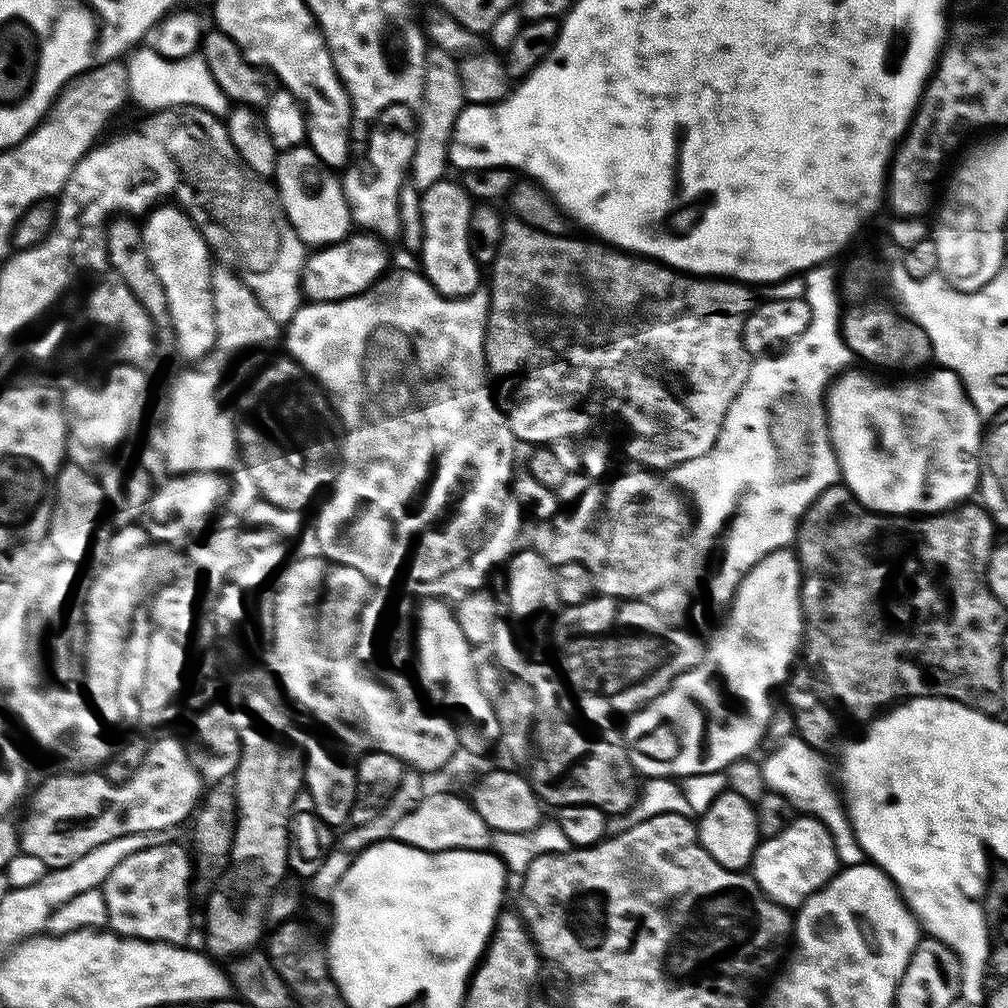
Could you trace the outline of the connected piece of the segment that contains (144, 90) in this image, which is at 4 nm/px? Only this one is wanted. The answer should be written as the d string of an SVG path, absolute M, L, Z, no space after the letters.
M140 46L127 57L128 95L131 103L144 110L163 110L187 106L201 108L217 118L227 117L230 111L228 95L214 82L214 74L208 69L203 55L193 54L172 60L164 57L155 47Z

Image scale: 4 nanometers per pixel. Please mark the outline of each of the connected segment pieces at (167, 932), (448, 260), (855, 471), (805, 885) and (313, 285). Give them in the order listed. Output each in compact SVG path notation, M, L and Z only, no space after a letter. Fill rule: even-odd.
M175 842L159 844L138 854L130 854L124 861L118 862L110 878L102 885L102 891L108 907L111 931L130 936L138 940L159 940L161 944L189 943L188 935L192 932L192 892L194 893L194 865L190 852Z
M445 178L420 193L422 206L422 246L418 253L422 275L432 283L441 294L449 298L470 296L481 287L481 265L476 264L471 254L468 232L474 201L464 190L463 183L456 184Z
M943 366L937 369L937 372L913 382L912 392L917 400L912 400L908 392L896 396L894 389L871 380L864 372L844 370L831 381L826 393L828 438L836 452L843 487L849 488L865 509L885 514L935 514L965 503L971 497L968 495L977 491L982 417L976 413L976 407L970 402L956 373ZM908 411L912 411L912 420L904 413Z
M807 814L793 824L785 826L772 837L761 839L752 856L750 875L757 886L776 904L789 910L799 909L818 890L822 890L831 880L837 879L842 868L838 850L830 830L820 820Z
M352 234L338 244L315 249L305 259L304 268L301 270L300 287L303 295L309 301L325 304L362 294L389 271L388 252L383 247L387 248L371 234Z

